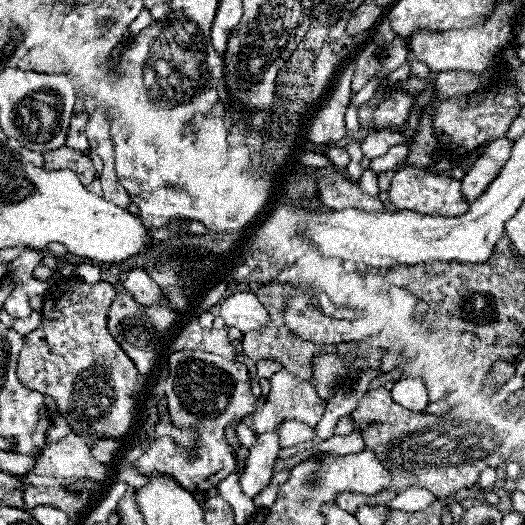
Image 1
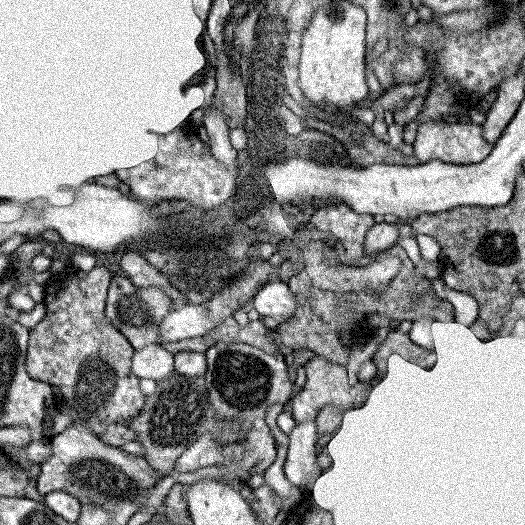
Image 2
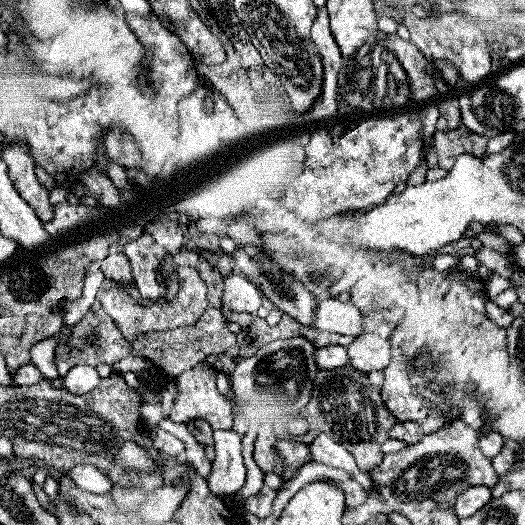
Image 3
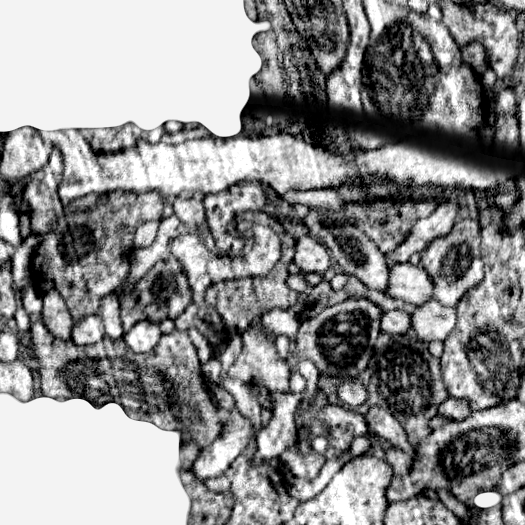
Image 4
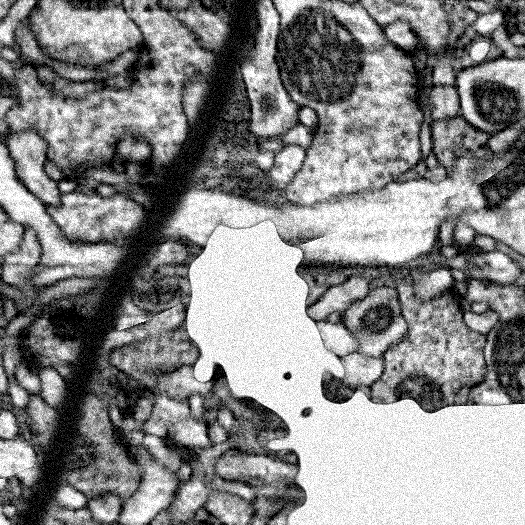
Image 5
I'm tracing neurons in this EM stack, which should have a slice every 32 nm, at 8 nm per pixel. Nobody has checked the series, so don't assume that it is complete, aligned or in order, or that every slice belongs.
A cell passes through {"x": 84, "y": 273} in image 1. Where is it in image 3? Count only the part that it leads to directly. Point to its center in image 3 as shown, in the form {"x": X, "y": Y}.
{"x": 444, "y": 262}

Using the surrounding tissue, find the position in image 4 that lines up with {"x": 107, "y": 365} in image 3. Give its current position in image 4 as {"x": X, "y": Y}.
{"x": 171, "y": 317}

